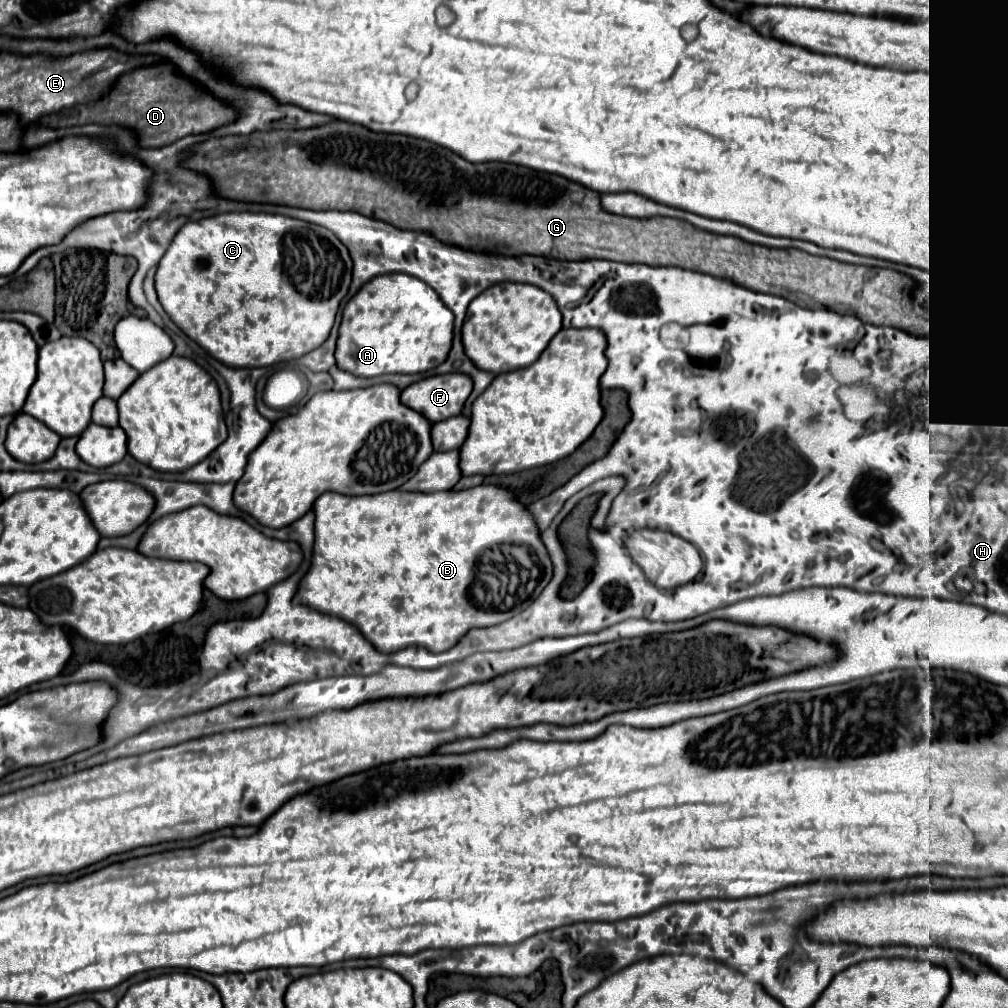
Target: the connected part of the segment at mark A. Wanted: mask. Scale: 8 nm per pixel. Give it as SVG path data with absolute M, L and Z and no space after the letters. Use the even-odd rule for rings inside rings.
M383 274L369 280L345 306L337 340L337 366L355 376L381 376L381 374L415 374L437 368L445 362L453 340L453 314L445 308L443 300L425 282L409 274Z

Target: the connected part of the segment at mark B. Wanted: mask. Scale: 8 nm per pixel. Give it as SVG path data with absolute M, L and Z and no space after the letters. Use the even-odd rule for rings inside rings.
M481 484L469 490L445 490L445 492L431 492L431 494L419 494L419 492L401 492L401 490L393 490L393 492L383 492L381 496L343 496L343 494L335 494L335 492L327 492L321 494L315 500L315 548L313 548L313 566L311 570L305 574L305 578L299 584L297 590L297 600L303 600L305 606L323 612L323 614L331 614L337 618L343 618L347 622L353 622L363 636L381 652L395 652L401 650L405 646L425 646L431 652L445 652L449 648L453 648L469 630L473 628L487 628L487 626L495 626L501 624L513 616L517 616L519 612L523 612L541 592L543 588L549 584L551 576L553 576L553 562L549 558L549 552L545 548L545 544L541 544L541 532L537 528L537 522L533 520L533 514L517 502L517 498L513 496L513 492L509 492L503 486L497 484ZM511 546L513 552L509 552L509 558L503 554L507 548ZM517 554L527 554L529 562L519 562ZM509 580L517 584L517 588L509 586Z

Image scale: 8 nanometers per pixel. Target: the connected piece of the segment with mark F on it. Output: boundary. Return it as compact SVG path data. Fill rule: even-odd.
M461 372L437 374L407 386L401 392L401 402L421 412L431 422L457 416L473 390L473 380Z

